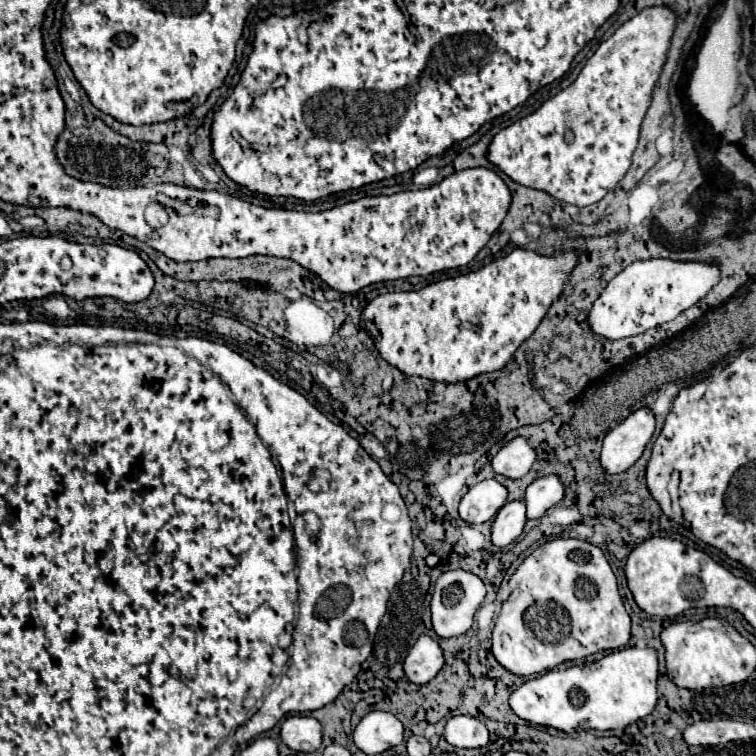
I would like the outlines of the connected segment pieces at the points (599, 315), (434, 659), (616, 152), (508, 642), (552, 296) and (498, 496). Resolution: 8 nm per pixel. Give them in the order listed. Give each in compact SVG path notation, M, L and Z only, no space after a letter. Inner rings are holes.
M648 258L626 266L602 290L588 312L588 324L594 334L606 340L618 340L644 334L646 330L674 320L680 312L702 300L720 282L720 266L712 262L680 262L670 258Z
M420 636L404 660L404 672L410 682L426 684L444 666L444 652L430 636Z
M648 6L632 16L598 46L568 88L546 100L536 112L500 130L492 138L486 158L516 184L548 192L566 204L600 202L630 168L642 120L668 58L676 20L676 12L668 6ZM566 130L572 132L572 140L566 140Z
M556 538L536 548L512 574L510 596L492 630L492 654L512 674L532 676L568 660L580 660L602 650L616 650L630 640L630 616L618 592L616 576L604 552L576 538Z
M516 248L508 256L488 266L424 286L416 292L392 292L374 298L362 312L362 328L372 336L380 356L408 376L424 376L434 382L460 382L484 372L500 370L516 352L516 348L532 336L542 322L548 306L560 296L570 270L576 266L578 254L554 254L550 258L532 250Z
M488 478L470 488L460 502L460 516L470 524L482 524L492 520L496 512L506 504L508 488L496 478Z

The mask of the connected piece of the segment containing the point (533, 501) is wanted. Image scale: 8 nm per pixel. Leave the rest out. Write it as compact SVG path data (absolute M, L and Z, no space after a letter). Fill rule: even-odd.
M548 474L534 480L526 488L526 508L528 518L540 518L548 508L558 504L564 498L564 484L558 474Z

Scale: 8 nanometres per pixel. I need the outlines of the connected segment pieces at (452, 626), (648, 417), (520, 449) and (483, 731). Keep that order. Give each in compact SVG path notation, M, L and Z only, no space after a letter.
M448 570L444 572L434 586L434 596L432 596L432 626L440 638L452 638L464 634L472 626L472 616L476 608L484 602L486 596L486 586L484 582L466 570Z
M648 406L632 412L624 422L616 424L604 438L600 464L608 474L628 470L644 452L654 434L656 422Z
M516 436L494 454L492 466L496 474L508 478L522 478L534 464L534 460L536 460L536 452L530 446L530 442L524 436Z
M452 716L446 722L444 738L458 748L480 748L488 744L488 728L474 716Z

